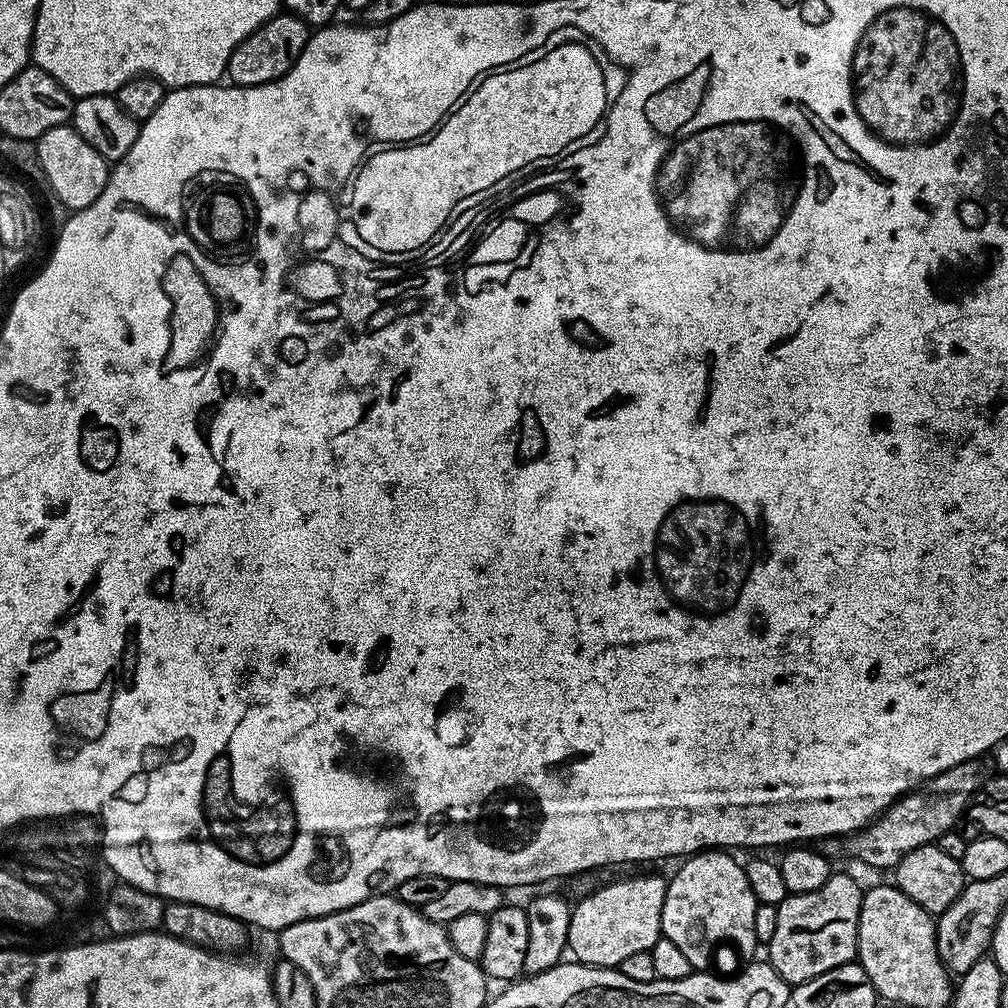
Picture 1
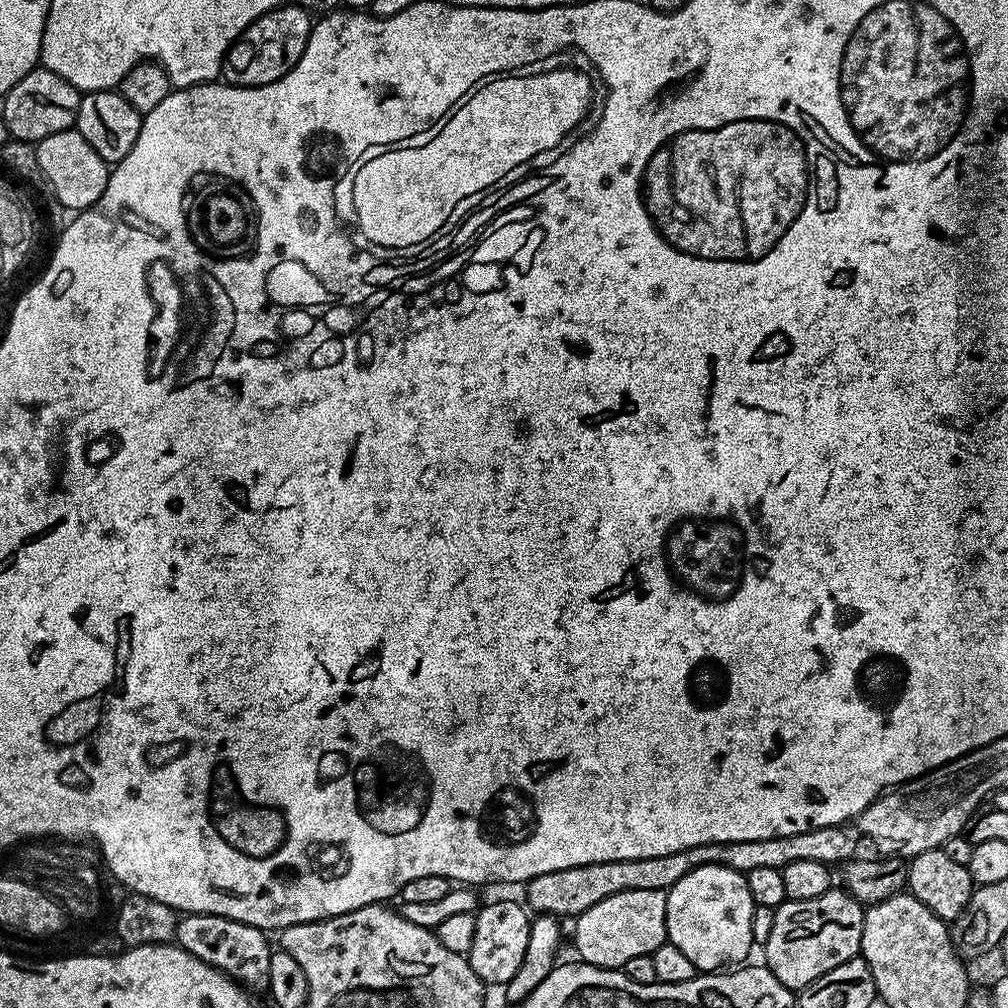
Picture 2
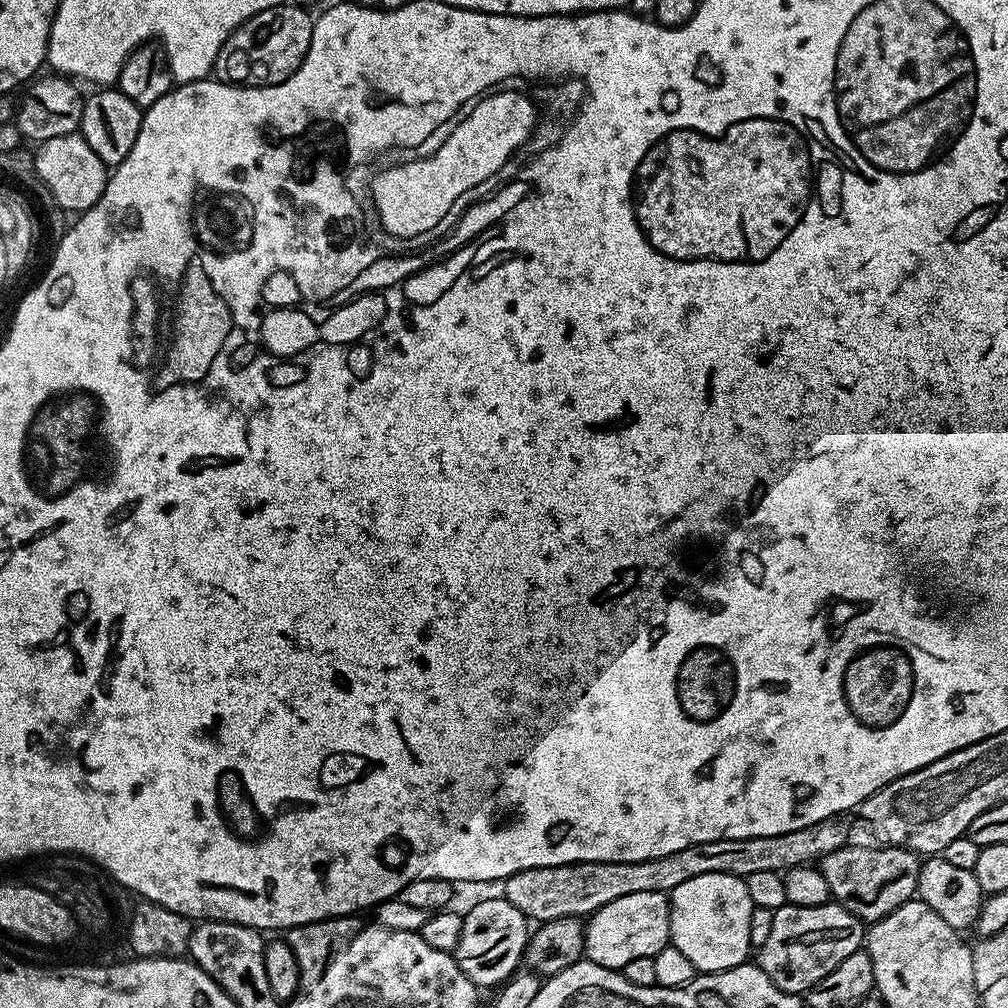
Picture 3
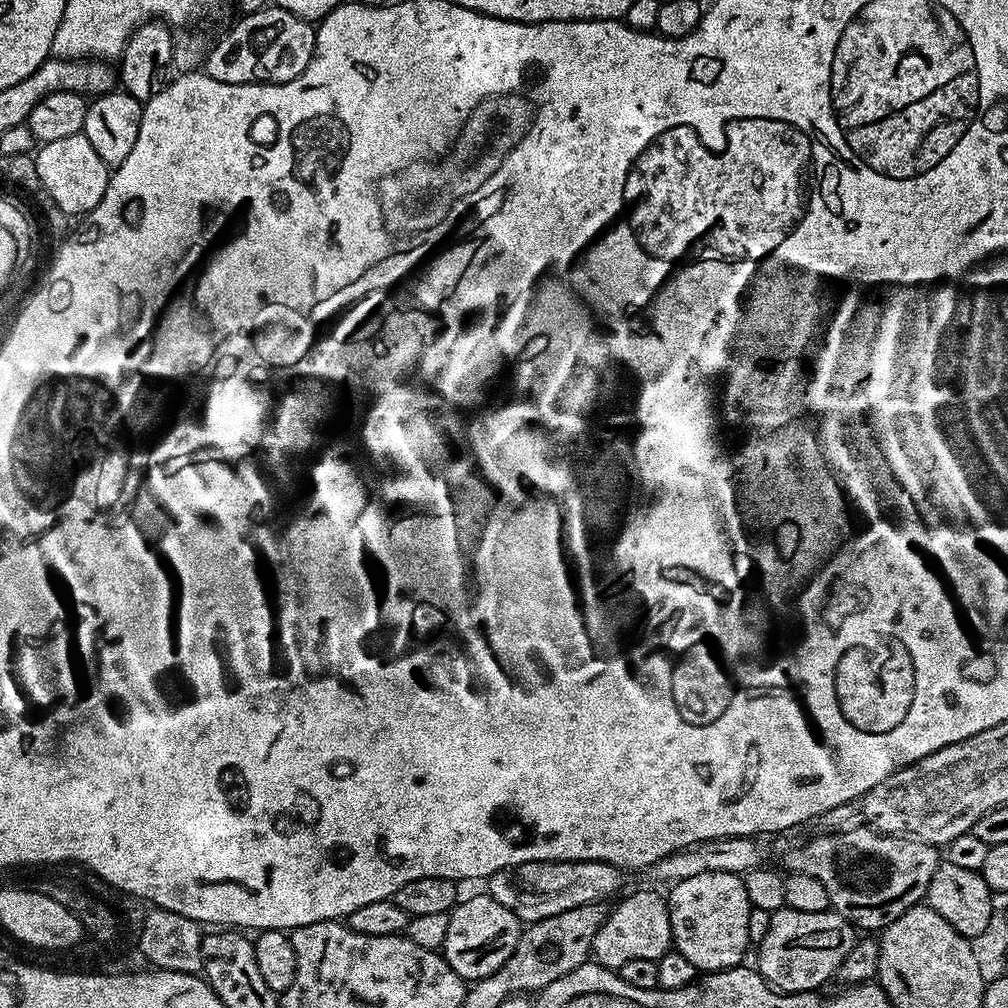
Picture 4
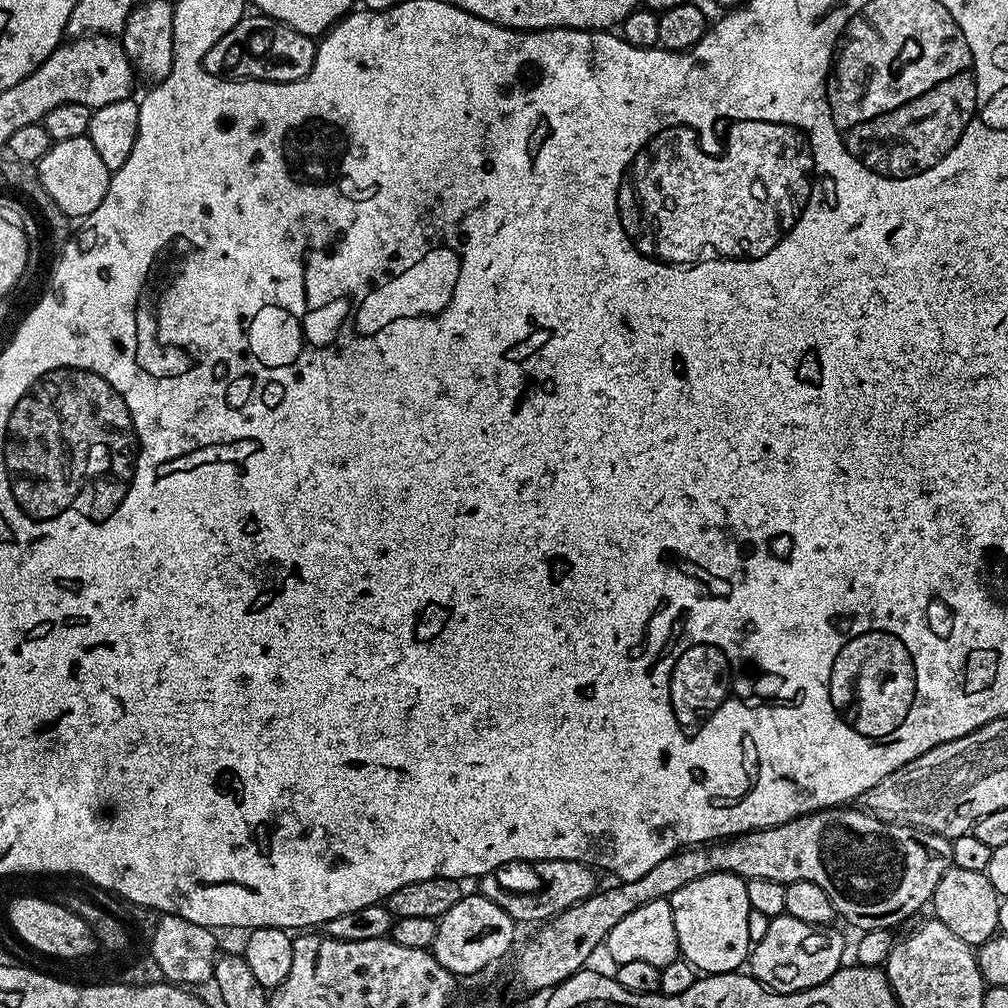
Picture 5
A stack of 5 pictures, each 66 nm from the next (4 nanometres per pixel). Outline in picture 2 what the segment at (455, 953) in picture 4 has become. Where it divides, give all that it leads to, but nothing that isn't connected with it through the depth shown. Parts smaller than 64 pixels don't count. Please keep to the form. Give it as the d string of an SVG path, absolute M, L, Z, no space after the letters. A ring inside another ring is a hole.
M496 900L493 904L487 904L475 913L474 942L466 955L474 974L478 974L485 985L505 986L514 974L518 974L518 968L522 965L532 921L529 909L521 901L521 905L516 900Z

